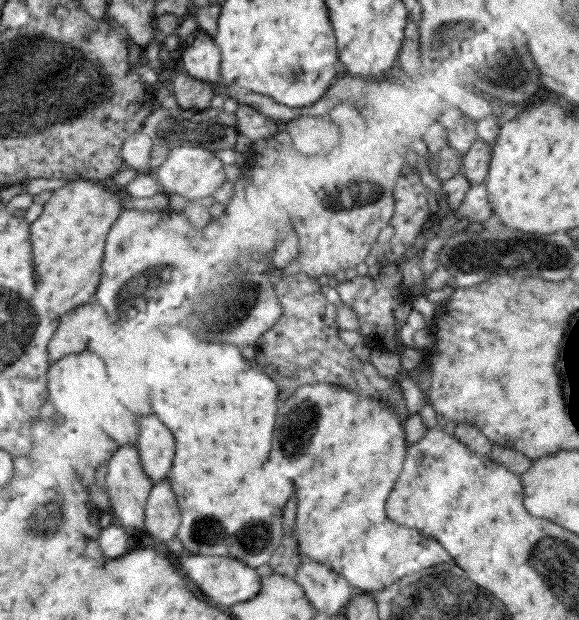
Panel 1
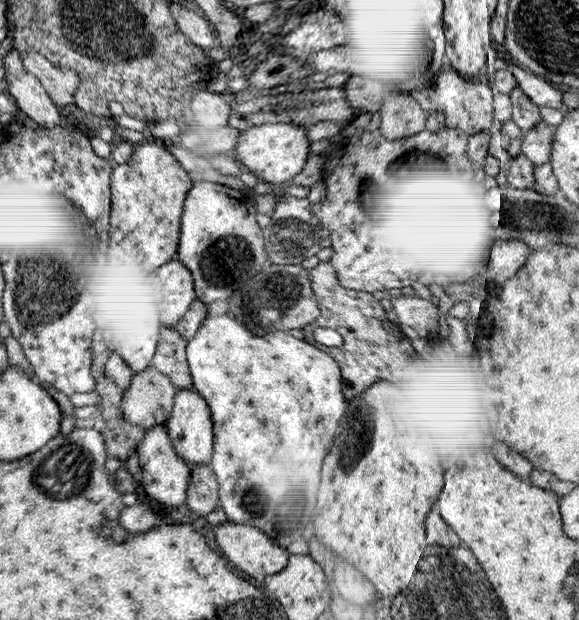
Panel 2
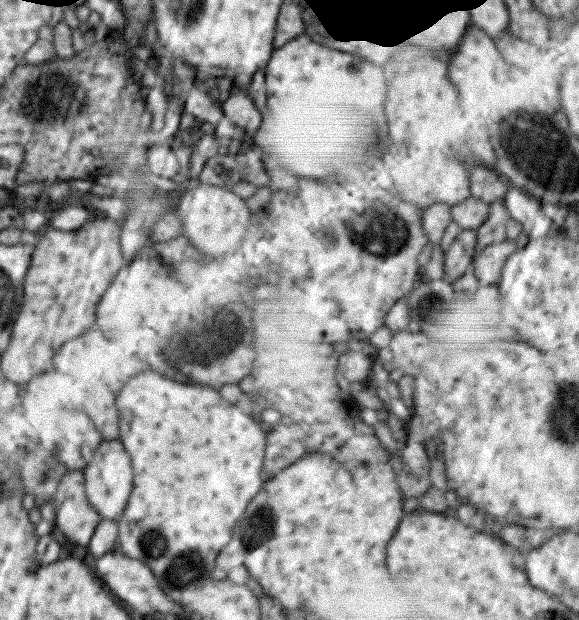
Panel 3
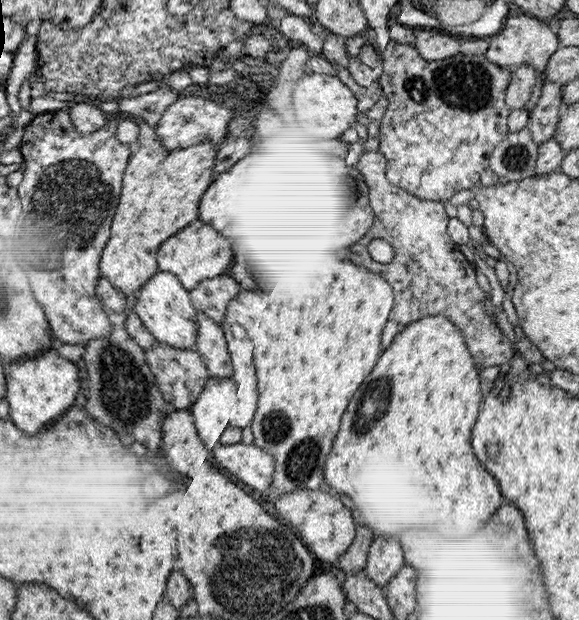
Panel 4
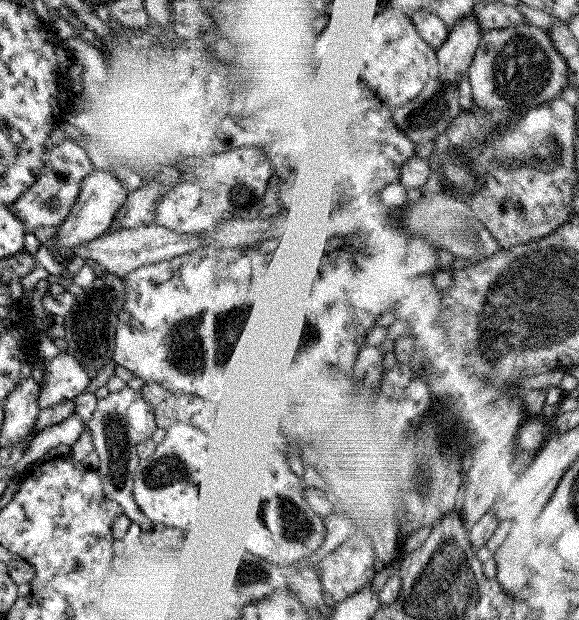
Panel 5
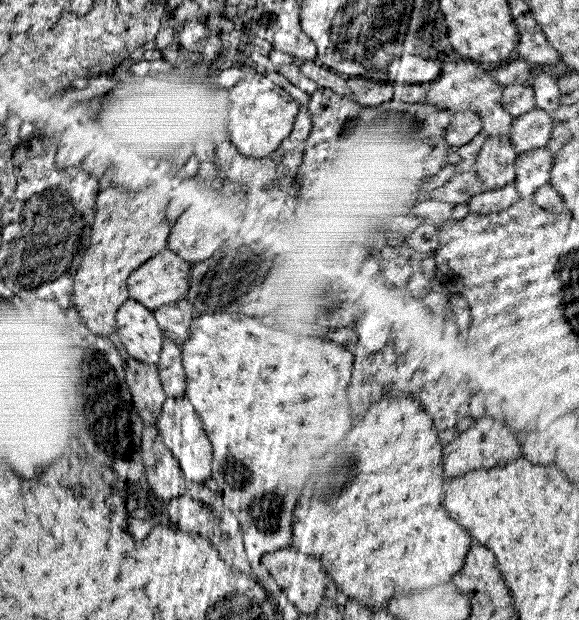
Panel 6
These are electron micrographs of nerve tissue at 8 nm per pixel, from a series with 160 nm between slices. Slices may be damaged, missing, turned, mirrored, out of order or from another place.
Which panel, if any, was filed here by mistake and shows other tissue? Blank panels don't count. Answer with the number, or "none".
5

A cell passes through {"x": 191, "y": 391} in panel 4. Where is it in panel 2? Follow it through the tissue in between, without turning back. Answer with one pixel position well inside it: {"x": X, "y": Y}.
{"x": 149, "y": 400}

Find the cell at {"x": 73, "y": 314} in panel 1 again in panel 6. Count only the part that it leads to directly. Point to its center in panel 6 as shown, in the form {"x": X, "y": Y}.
{"x": 164, "y": 279}

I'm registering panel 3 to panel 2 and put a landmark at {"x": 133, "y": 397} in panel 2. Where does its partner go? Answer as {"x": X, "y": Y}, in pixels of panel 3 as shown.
{"x": 60, "y": 419}

